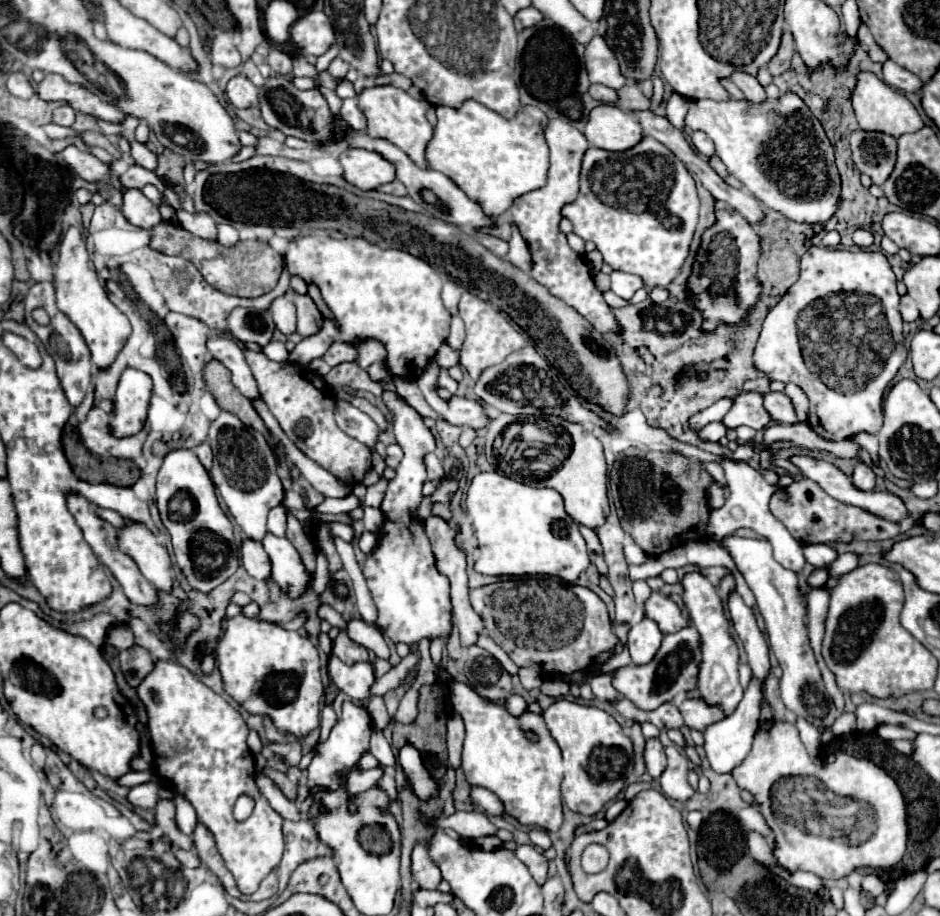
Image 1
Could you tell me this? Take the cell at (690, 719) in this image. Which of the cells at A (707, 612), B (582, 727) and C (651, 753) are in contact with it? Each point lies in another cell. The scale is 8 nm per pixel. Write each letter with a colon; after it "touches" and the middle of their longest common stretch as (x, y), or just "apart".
A: touches (714, 704)
B: apart
C: apart

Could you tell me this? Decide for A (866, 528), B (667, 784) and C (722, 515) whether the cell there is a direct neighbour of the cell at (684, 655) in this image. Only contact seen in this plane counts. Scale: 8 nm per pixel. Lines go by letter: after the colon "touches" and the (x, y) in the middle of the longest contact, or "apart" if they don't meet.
A: apart
B: apart
C: apart

